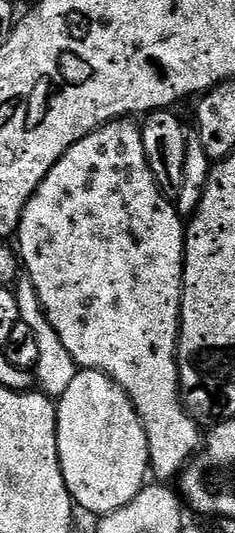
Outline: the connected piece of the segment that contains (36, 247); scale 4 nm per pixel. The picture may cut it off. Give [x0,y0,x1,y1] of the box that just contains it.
[18,118,202,481]

